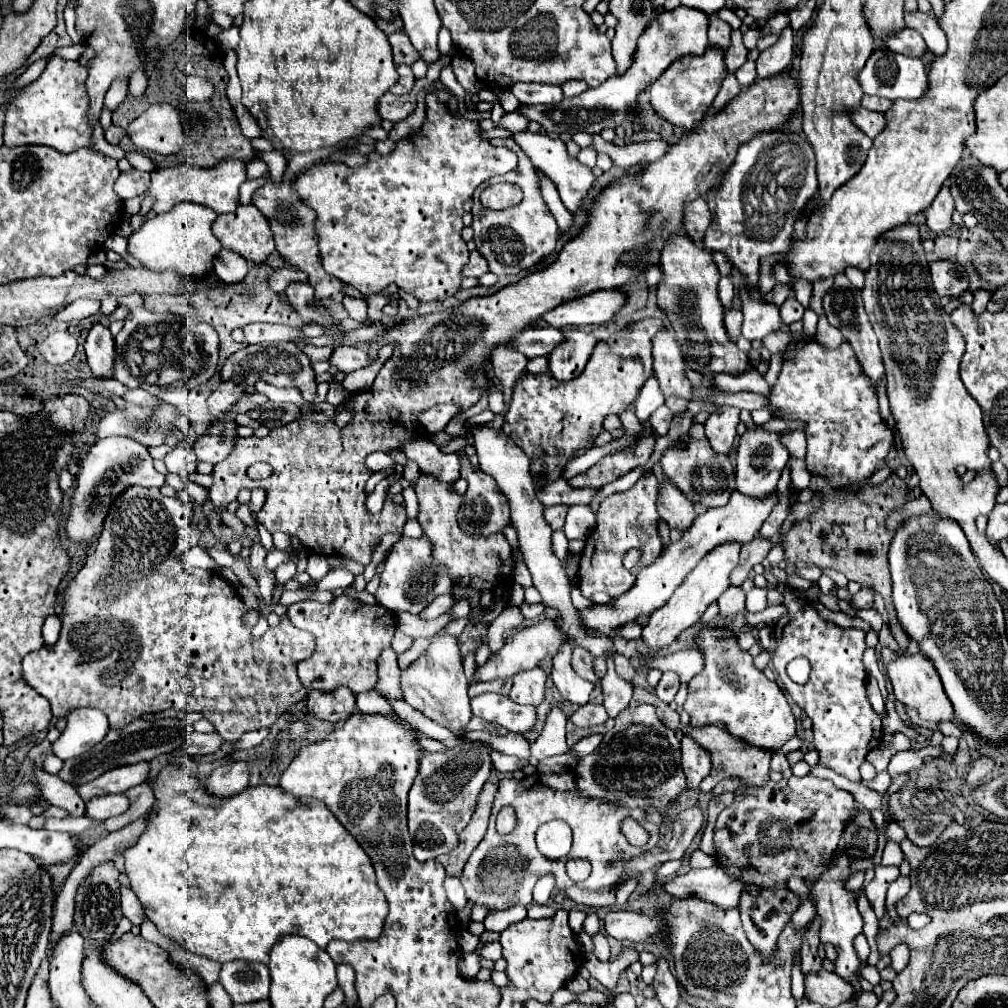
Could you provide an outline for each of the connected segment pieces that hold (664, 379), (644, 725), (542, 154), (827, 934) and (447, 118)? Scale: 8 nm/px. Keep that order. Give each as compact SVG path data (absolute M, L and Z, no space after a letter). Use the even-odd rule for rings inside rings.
M662 329L652 339L654 373L660 381L664 395L690 395L690 381L684 375L686 361L680 345L670 329Z
M638 705L624 709L618 717L614 727L604 735L598 749L584 759L580 759L580 767L576 767L576 789L580 797L586 799L600 799L620 807L666 807L672 797L682 793L684 787L684 773L680 769L680 741L676 733L662 725L656 717L656 709L652 705Z
M520 131L520 133L514 133L514 141L516 141L516 143L524 149L524 153L532 159L532 165L554 181L554 185L556 185L556 189L558 189L560 199L564 201L564 205L566 205L572 213L576 213L576 211L580 209L580 205L582 205L584 195L590 191L590 187L592 187L594 181L596 181L594 173L592 173L588 167L584 167L578 159L570 157L570 155L566 153L566 147L564 147L564 143L562 143L560 139L552 139L552 137L542 135L542 133Z
M836 853L832 857L832 865L824 871L824 877L812 885L812 897L816 899L816 913L822 917L822 929L820 929L820 941L830 941L836 951L838 951L838 957L836 957L836 973L856 985L860 981L860 957L854 949L854 939L862 933L862 927L864 927L864 921L862 921L862 915L860 911L856 909L856 899L854 899L854 891L846 891L844 883L848 879L848 867L850 867L852 859L850 857L844 857L844 853Z
M428 93L426 119L420 131L400 139L388 155L372 151L366 157L366 165L360 167L348 167L346 163L310 167L292 183L300 201L316 211L314 231L322 267L364 295L382 293L388 285L396 283L420 303L452 297L460 289L460 271L468 263L468 247L460 235L464 227L462 203L472 197L480 183L516 169L516 153L506 147L494 147L480 135L478 121L452 113L448 101L442 103L436 93Z

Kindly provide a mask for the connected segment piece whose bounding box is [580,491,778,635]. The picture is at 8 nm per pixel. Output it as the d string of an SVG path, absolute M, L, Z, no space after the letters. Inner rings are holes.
M734 491L730 495L730 501L724 507L706 509L704 513L700 513L694 519L694 523L690 525L690 529L686 529L682 533L680 541L670 543L668 547L664 547L664 551L656 557L654 563L650 563L648 567L640 569L638 579L636 579L636 583L634 583L634 587L630 591L626 591L624 595L612 599L606 605L594 603L590 609L582 609L580 611L582 629L598 633L598 635L612 635L616 629L624 627L626 623L638 621L640 615L652 615L656 609L660 609L660 607L664 607L668 603L668 599L672 597L672 593L684 583L686 575L716 545L722 545L726 541L740 541L740 543L752 541L756 537L758 529L762 527L764 519L772 513L776 501L778 501L776 493L772 497L768 497L768 501L756 501L752 497L744 497L742 493Z

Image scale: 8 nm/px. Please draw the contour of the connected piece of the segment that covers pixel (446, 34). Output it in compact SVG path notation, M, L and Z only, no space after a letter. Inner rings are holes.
M442 27L440 31L438 31L438 49L440 49L440 53L442 55L454 55L452 53L452 39L450 39L450 31L446 29L446 27Z

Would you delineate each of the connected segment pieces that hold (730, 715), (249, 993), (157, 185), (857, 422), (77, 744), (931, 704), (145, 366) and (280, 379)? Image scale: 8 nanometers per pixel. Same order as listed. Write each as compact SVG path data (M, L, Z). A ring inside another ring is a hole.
M702 627L696 633L694 641L704 653L704 669L688 683L688 699L684 703L684 709L688 711L692 725L702 727L706 723L722 721L722 723L726 723L728 731L734 737L738 737L750 745L766 747L766 749L782 747L788 739L792 739L796 735L796 719L794 719L788 699L784 697L782 689L774 681L770 681L762 671L758 671L754 667L752 655L738 647L738 635L734 631L730 631L728 627Z
M228 961L222 965L220 983L234 1003L252 1003L268 997L270 973L264 963Z
M224 159L218 165L208 167L208 169L180 163L174 167L152 171L152 185L148 189L148 195L156 197L156 203L152 207L154 213L166 213L182 201L200 203L204 207L214 209L216 213L232 213L232 209L236 209L236 205L238 205L238 187L244 181L246 181L246 163L240 159L236 159L236 161Z
M808 339L800 349L788 351L768 399L778 411L776 417L804 421L808 441L806 467L812 475L828 479L834 489L866 483L886 463L888 451L894 447L894 431L884 423L876 391L848 341L842 341L836 349L828 349Z
M96 707L74 709L68 715L68 725L60 733L60 737L52 743L52 751L60 759L72 759L88 749L92 749L98 741L102 741L108 733L108 719Z
M900 651L898 657L888 663L888 677L890 677L890 683L894 687L894 695L900 703L904 705L910 705L914 709L918 709L920 717L926 719L926 721L952 721L954 717L954 709L952 709L952 703L948 701L948 695L944 693L944 687L942 687L942 681L940 681L940 675L932 663L930 657L926 657L924 653L908 653L908 651Z
M140 295L118 297L120 305L132 311L124 319L122 331L116 339L114 355L114 375L126 387L142 387L158 399L180 405L190 389L208 383L218 373L220 341L218 333L208 323L198 323L188 317L178 317L172 313L152 313L142 307ZM166 369L178 369L180 377L162 377Z
M274 343L274 345L250 345L246 349L240 349L232 357L228 357L220 369L222 379L234 379L238 383L244 383L246 387L252 387L256 379L264 379L266 383L272 383L276 387L296 387L302 391L302 397L306 401L312 401L312 395L316 391L316 373L312 369L312 361L304 355L300 345L296 343Z

